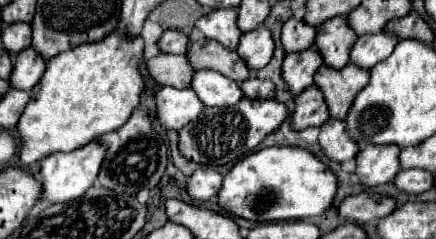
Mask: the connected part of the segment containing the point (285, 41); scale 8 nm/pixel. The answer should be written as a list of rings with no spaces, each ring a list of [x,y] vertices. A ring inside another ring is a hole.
[[[289,18],[283,24],[283,30],[281,30],[281,44],[283,44],[285,54],[303,52],[303,50],[311,48],[313,46],[313,38],[315,38],[315,30],[317,28],[305,24],[303,20]]]

